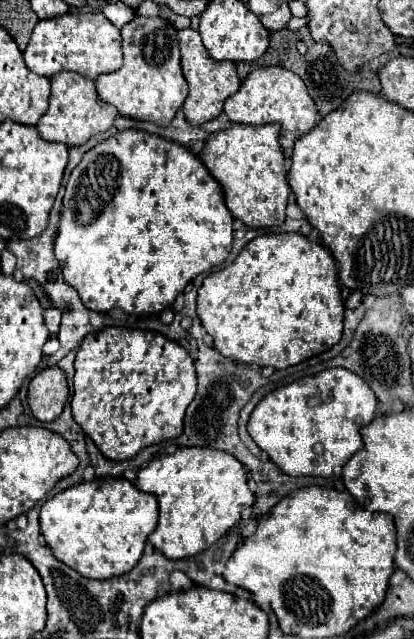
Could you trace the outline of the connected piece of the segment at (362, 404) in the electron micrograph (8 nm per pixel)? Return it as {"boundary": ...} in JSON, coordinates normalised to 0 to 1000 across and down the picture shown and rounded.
{"boundary":[[[800,576],[780,579],[775,585],[727,592],[708,601],[679,604],[645,617],[626,635],[611,642],[606,657],[601,657],[601,679],[611,692],[650,710],[650,717],[698,745],[780,745],[795,748],[814,742],[829,726],[877,701],[877,689],[867,673],[886,667],[906,654],[906,638],[911,638],[911,623],[886,604],[886,598],[833,576]]]}

